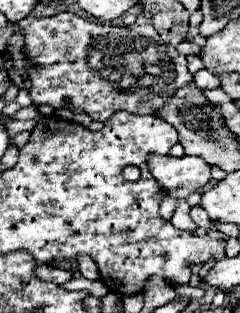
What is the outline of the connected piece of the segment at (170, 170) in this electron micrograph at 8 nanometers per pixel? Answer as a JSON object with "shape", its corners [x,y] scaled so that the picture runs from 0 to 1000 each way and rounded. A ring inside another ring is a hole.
{"shape":[[[625,492],[625,550],[700,607],[717,633],[775,639],[800,613],[825,613],[883,575],[875,530],[842,505],[808,498],[667,498]]]}

